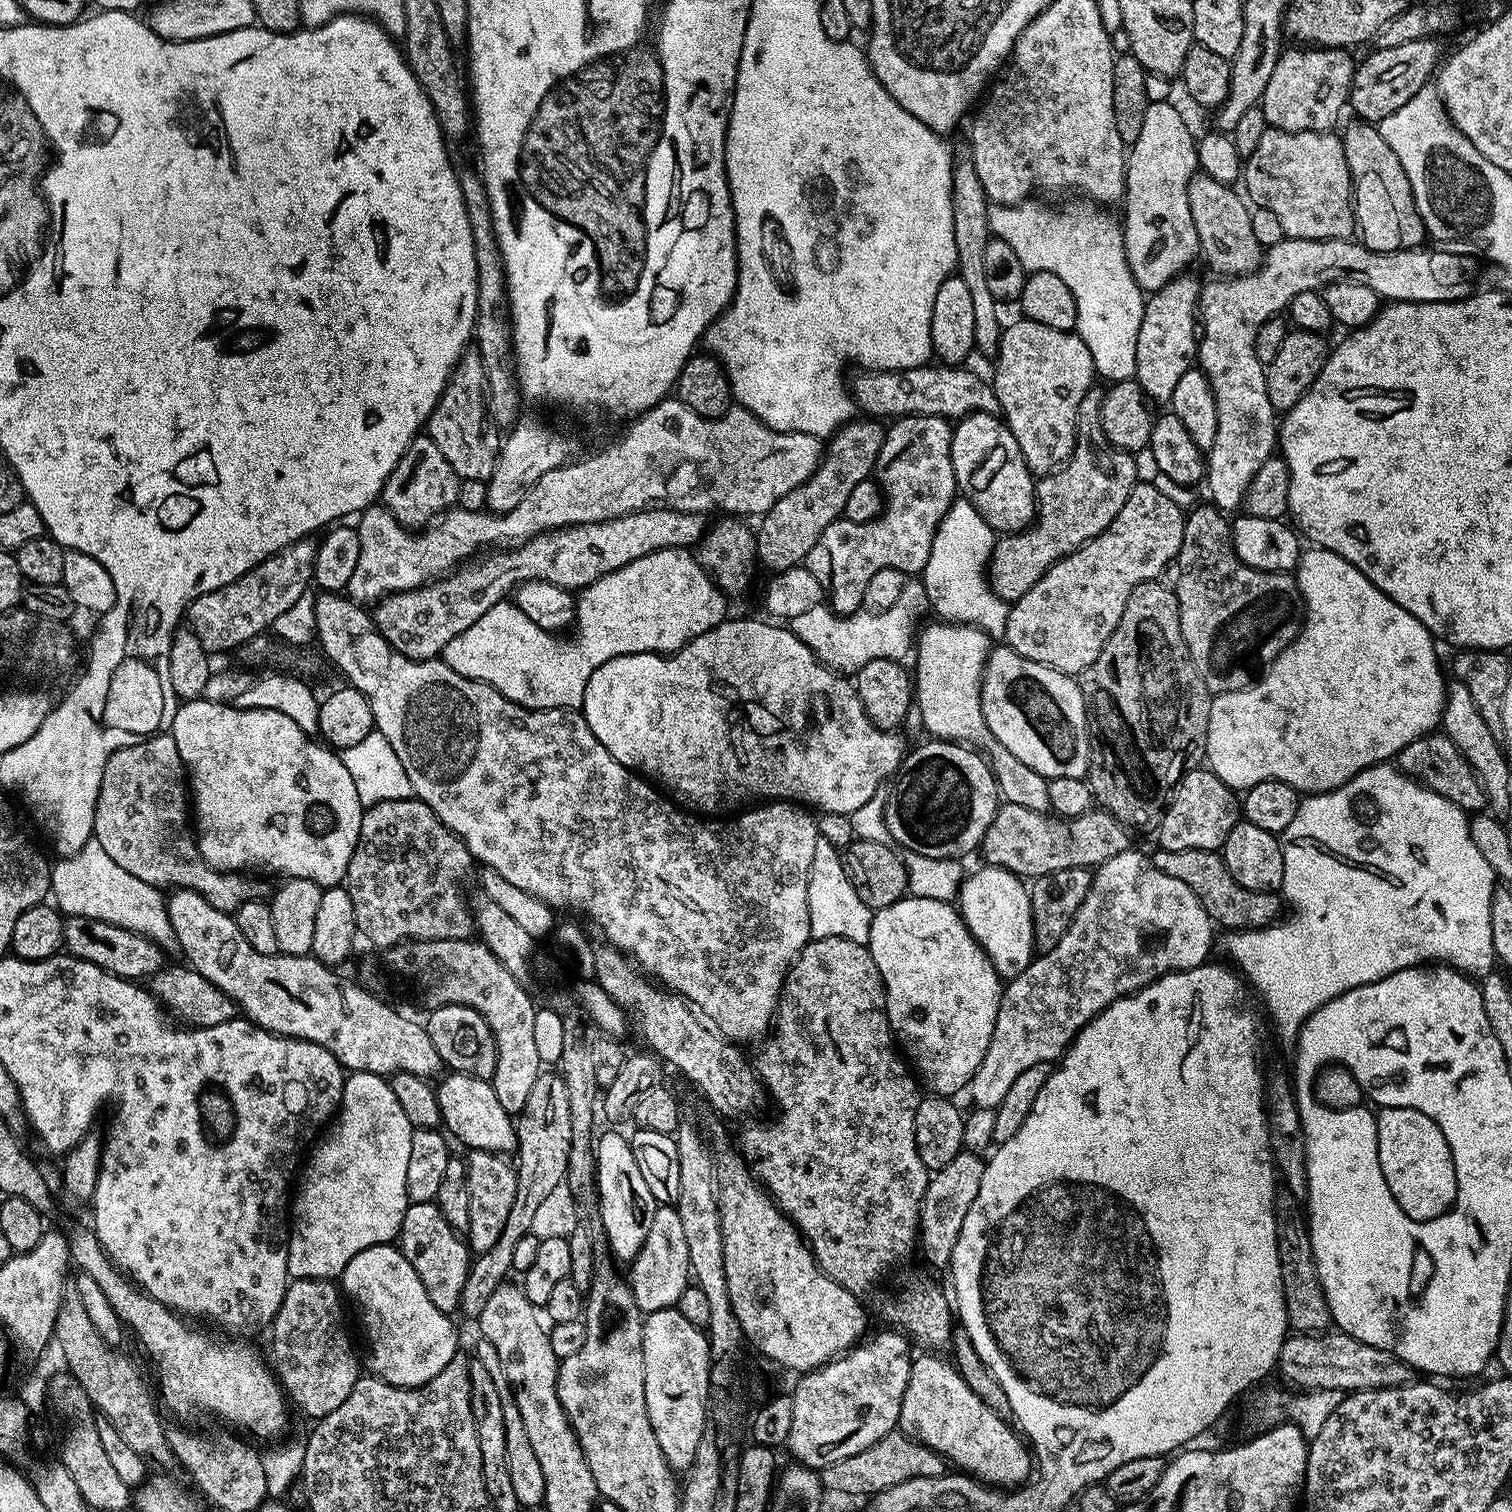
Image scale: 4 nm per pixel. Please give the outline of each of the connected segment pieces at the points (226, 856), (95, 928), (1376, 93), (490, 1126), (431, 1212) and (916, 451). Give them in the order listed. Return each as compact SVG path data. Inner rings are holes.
M201 698L185 700L177 707L170 734L178 746L178 754L184 763L187 783L190 785L190 800L194 805L194 835L196 845L200 847L202 858L212 868L220 872L238 872L241 874L264 874L273 872L279 878L293 880L309 880L319 888L335 888L345 883L350 858L354 854L354 846L358 842L358 834L364 817L364 805L358 798L358 790L354 786L354 778L350 778L350 770L340 760L339 755L331 747L323 743L315 744L313 737L304 732L294 718L282 714L278 710L242 710L231 703L219 704L216 700Z
M69 916L65 919L63 947L67 955L77 956L79 960L86 962L94 962L94 966L133 982L143 981L143 976L155 976L166 964L165 949L150 938L89 916Z
M1436 38L1419 40L1418 42L1405 42L1402 46L1390 46L1389 48L1376 48L1363 61L1362 59L1356 65L1356 73L1352 79L1352 95L1350 97L1351 111L1356 111L1361 121L1379 122L1390 118L1390 114L1394 114L1394 110L1402 110L1402 106L1406 106L1406 102L1410 102L1410 98L1414 98L1414 94L1418 94L1418 90L1429 87L1428 80L1437 75L1438 69L1442 64L1442 56L1440 60L1440 43Z
M449 1071L447 1075L448 1077L441 1084L435 1085L438 1110L447 1135L453 1141L461 1140L468 1150L477 1148L497 1154L515 1153L514 1116L502 1107L502 1102L498 1102L498 1094L494 1094L492 1081L454 1071Z
M435 1202L409 1203L402 1218L398 1247L406 1262L414 1266L414 1274L422 1278L422 1286L426 1286L426 1294L430 1294L430 1302L434 1302L438 1310L449 1314L455 1313L460 1307L462 1286L466 1286L470 1248L462 1239L461 1233L455 1232L446 1222L446 1218L442 1218L442 1210Z
M909 415L893 419L884 433L874 473L885 499L880 515L875 520L861 524L843 518L836 520L826 526L826 530L822 530L822 538L814 542L814 550L810 550L806 567L810 574L814 574L814 578L818 578L825 590L827 603L839 616L861 611L866 582L870 582L870 578L874 578L878 570L893 568L905 574L923 573L930 558L930 546L934 546L934 534L942 518L958 498L952 461L952 430L953 425L940 416Z

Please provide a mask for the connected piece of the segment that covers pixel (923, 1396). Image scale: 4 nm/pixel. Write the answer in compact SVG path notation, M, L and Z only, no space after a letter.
M940 1354L920 1355L924 1356L917 1355L913 1359L912 1373L908 1379L906 1394L902 1398L899 1431L919 1440L927 1448L944 1457L945 1461L952 1463L953 1460L960 1467L957 1469L961 1473L985 1485L999 1486L1004 1490L1027 1485L1028 1475L1031 1472L1033 1475L1034 1472L1034 1456L1029 1445L1018 1435L1017 1429L1009 1421L998 1418L998 1414L994 1414L994 1410L990 1410L990 1406L986 1406L986 1402L982 1402L982 1398L978 1398L978 1394L974 1394L970 1386L966 1386L962 1374L951 1359L943 1360L940 1357L943 1355Z

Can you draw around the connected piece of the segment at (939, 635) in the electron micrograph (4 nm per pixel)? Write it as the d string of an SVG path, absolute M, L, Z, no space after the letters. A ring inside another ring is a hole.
M935 622L936 624L928 624L919 629L918 635L914 640L914 657L916 656L916 672L914 668L914 704L920 708L920 720L924 723L924 728L929 733L929 737L937 740L951 740L959 742L965 746L971 746L973 749L982 750L989 764L992 765L992 772L996 775L996 787L999 788L1001 797L1004 798L1022 798L1022 803L1030 810L1035 812L1047 813L1050 809L1050 794L1048 793L1048 781L1044 779L1042 774L1038 774L1034 770L1030 770L1030 766L1026 766L1026 762L1018 762L1018 758L1014 758L1014 754L1010 754L1010 750L1006 750L1006 746L1002 746L1002 742L998 742L998 738L994 738L994 734L988 731L986 726L986 718L982 714L982 702L980 701L980 682L984 678L984 663L988 660L990 651L990 637L980 628L971 628L968 624L953 624L951 622Z

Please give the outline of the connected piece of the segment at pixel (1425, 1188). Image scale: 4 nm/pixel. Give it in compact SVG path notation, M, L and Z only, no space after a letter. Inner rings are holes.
M1374 1104L1372 1128L1376 1128L1376 1168L1386 1174L1400 1204L1418 1220L1428 1220L1430 1214L1446 1210L1446 1202L1452 1199L1450 1186L1454 1186L1456 1178L1450 1174L1452 1162L1440 1130L1418 1112L1380 1104ZM1428 1196L1441 1196L1444 1203L1431 1204Z

